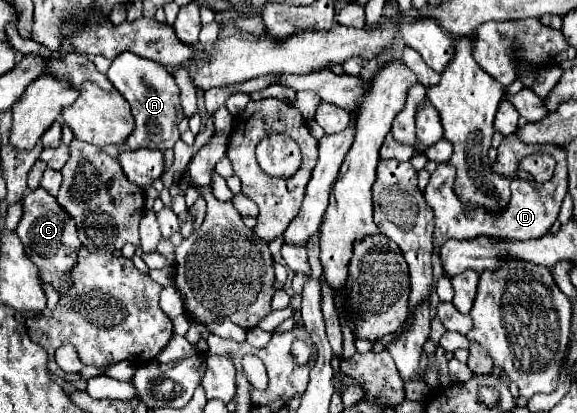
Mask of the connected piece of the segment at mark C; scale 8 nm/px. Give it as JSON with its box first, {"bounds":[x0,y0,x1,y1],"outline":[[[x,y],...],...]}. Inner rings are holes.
{"bounds":[17,188,81,296],"outline":[[[45,188],[27,192],[21,206],[23,216],[17,226],[17,236],[25,246],[25,254],[37,264],[43,282],[51,284],[63,296],[71,290],[71,270],[77,262],[77,250],[81,248],[75,222],[69,218],[69,214],[65,214],[65,210],[61,210],[61,206],[57,206],[57,200]]]}

